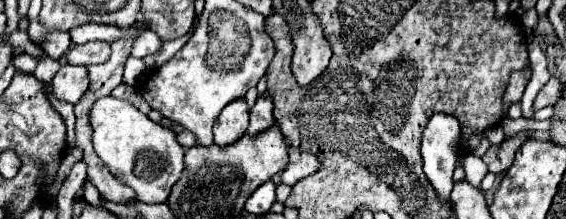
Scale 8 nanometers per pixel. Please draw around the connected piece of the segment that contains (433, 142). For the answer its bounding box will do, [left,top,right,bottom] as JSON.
[421,113,461,203]

